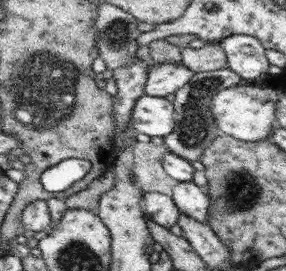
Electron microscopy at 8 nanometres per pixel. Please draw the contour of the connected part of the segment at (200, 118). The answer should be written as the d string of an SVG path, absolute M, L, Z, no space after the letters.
M215 69L209 74L205 72L194 73L190 80L174 93L173 107L173 130L163 139L163 146L169 153L182 157L187 162L199 161L199 156L204 153L205 147L211 145L211 141L219 136L217 126L213 122L213 116L209 111L211 97L222 89L236 86L241 83L239 75L231 69Z

